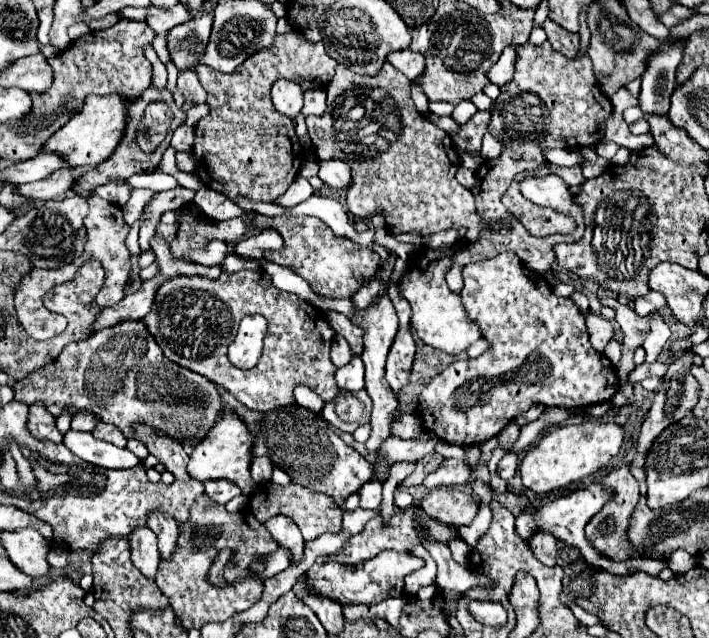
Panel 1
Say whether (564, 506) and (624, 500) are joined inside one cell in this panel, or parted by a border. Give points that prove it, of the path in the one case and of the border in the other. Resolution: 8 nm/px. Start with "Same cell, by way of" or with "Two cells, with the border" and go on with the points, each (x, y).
Two cells, with the border (598, 480), (604, 486), (611, 486), (615, 490), (616, 495), (614, 501), (603, 507), (587, 523), (585, 535), (587, 541), (602, 556), (612, 560)

